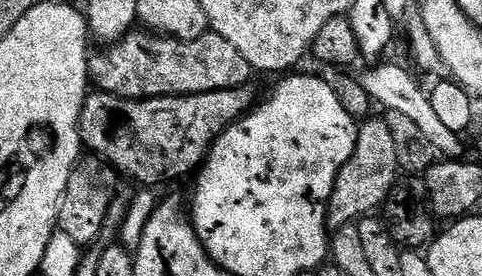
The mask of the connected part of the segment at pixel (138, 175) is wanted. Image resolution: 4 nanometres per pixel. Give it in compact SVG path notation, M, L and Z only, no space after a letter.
M247 84L216 92L173 94L170 98L118 98L115 94L91 93L78 125L82 129L82 145L91 155L106 159L119 175L127 174L132 181L139 182L139 187L158 188L161 182L193 175L205 163L214 141L242 115L250 113L259 101L260 94L252 87Z

